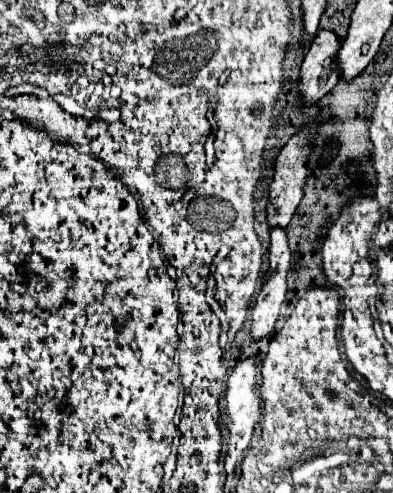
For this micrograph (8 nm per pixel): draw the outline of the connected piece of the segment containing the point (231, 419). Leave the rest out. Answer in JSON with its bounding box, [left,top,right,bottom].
[224,357,262,477]

